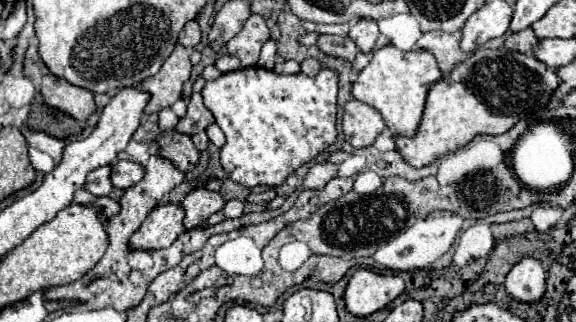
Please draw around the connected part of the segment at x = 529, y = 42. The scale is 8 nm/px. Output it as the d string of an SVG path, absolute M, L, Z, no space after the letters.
M528 28L528 30L522 30L522 32L512 34L512 36L506 40L504 48L514 50L514 52L522 52L522 54L532 54L532 52L534 52L534 46L536 46L538 42L540 42L540 40L538 40L538 36L534 34L534 30Z

